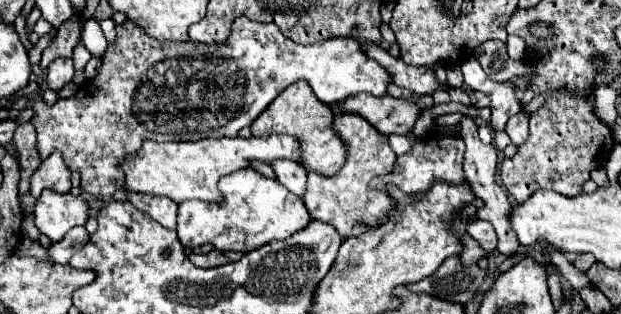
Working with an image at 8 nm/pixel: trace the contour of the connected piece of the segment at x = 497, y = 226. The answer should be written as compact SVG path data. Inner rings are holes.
M464 116L460 120L462 124L462 138L466 142L466 154L464 154L464 176L466 180L470 182L474 194L478 198L484 200L484 206L478 210L478 218L480 220L488 220L496 234L498 234L498 246L496 250L504 256L514 256L518 254L520 250L520 242L516 238L516 232L512 230L512 224L510 224L510 202L508 202L508 196L506 192L494 182L494 172L496 172L496 146L494 144L482 144L482 140L478 138L478 126L476 122L470 118L470 116Z

